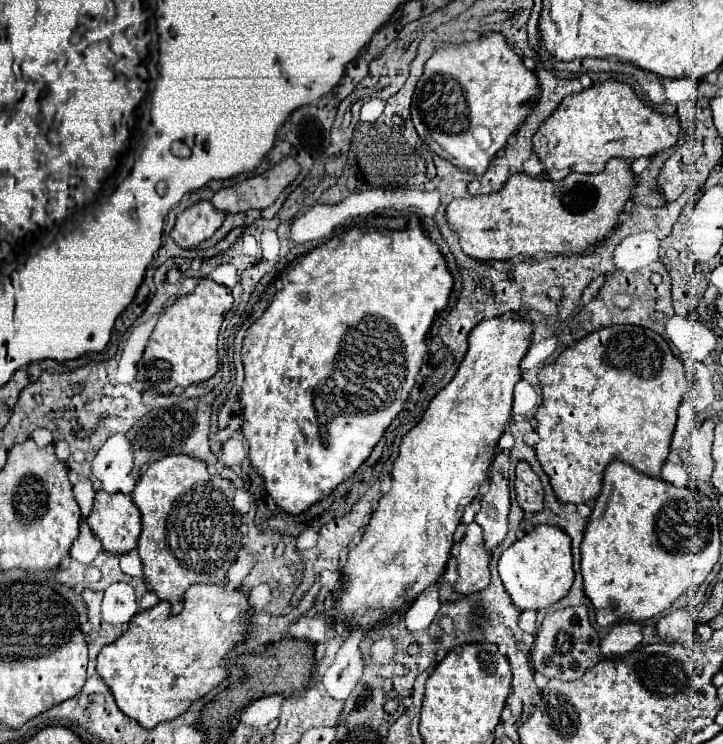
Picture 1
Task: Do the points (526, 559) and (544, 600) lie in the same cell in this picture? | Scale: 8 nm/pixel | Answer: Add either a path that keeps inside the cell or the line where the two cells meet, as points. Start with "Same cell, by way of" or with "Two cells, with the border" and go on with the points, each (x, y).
Same cell, by way of (530, 565)

